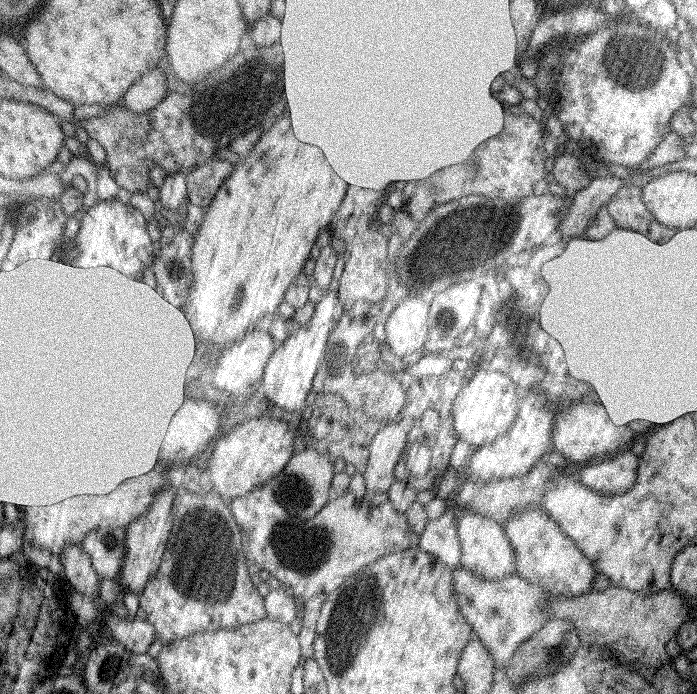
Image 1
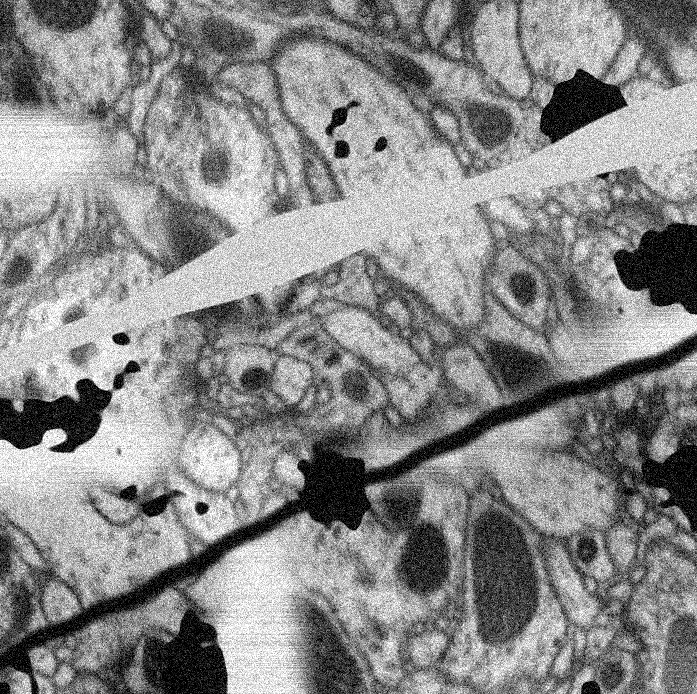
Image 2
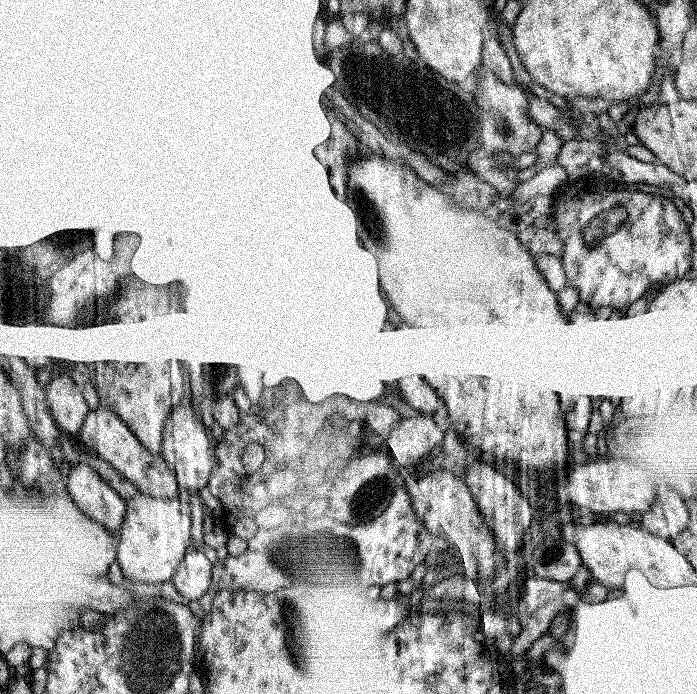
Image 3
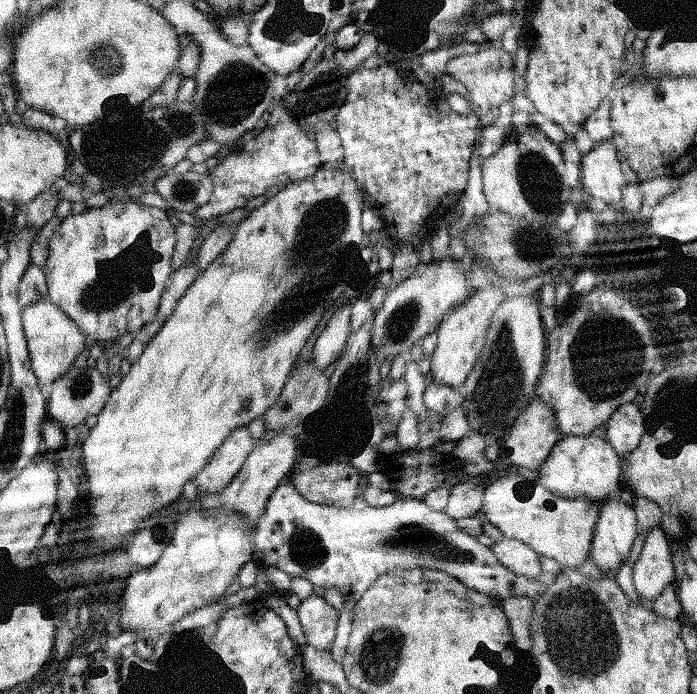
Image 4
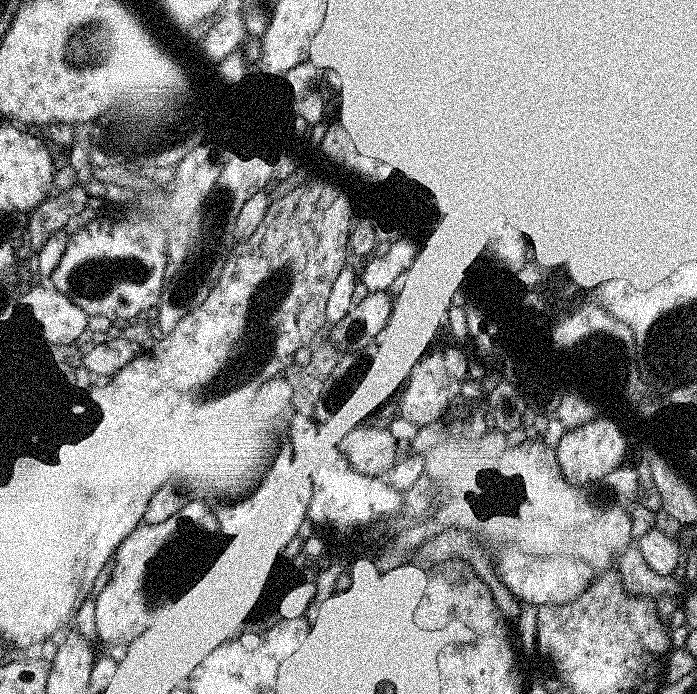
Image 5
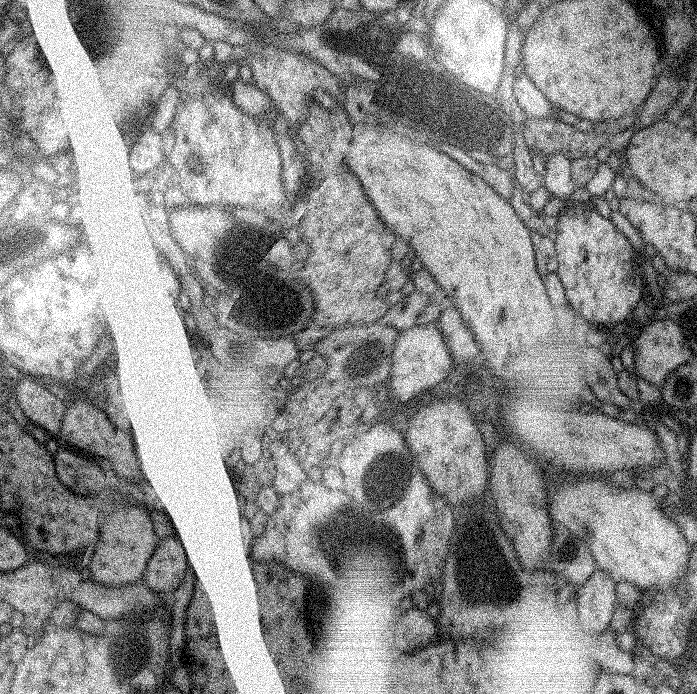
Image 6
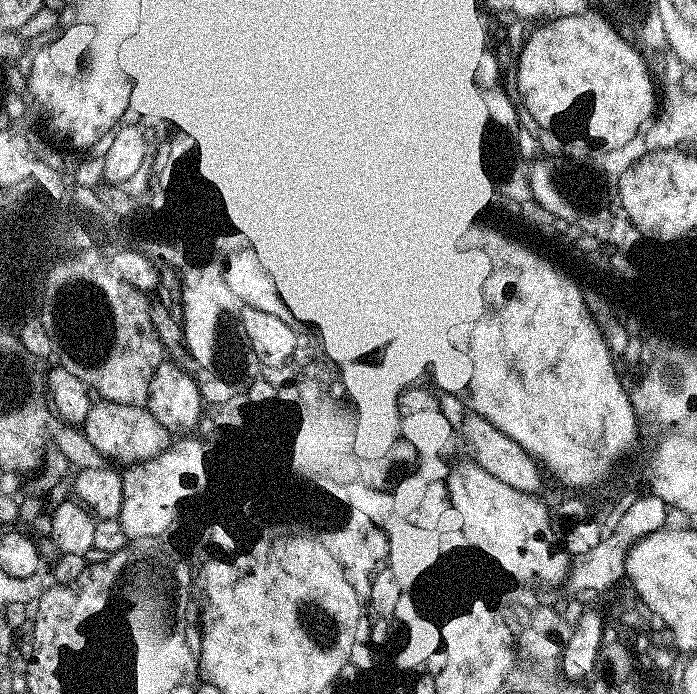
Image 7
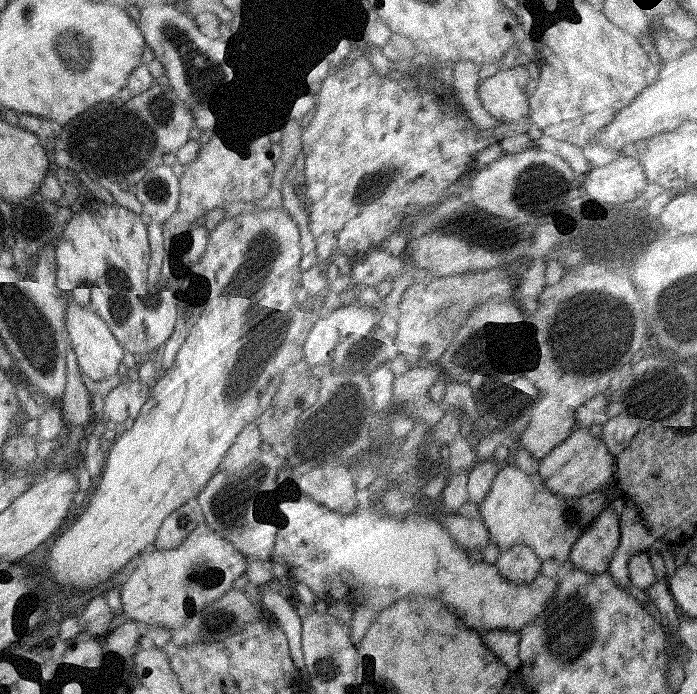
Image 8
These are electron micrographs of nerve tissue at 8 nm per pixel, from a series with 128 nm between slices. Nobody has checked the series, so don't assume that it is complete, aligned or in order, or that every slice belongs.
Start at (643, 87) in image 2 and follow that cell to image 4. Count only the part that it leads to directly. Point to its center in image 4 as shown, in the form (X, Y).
(16, 162)

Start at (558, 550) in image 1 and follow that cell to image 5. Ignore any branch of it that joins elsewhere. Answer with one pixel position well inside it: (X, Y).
(532, 479)

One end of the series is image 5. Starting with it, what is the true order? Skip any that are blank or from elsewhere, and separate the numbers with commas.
5, 8, 4, 7, 3, 6, 1, 2

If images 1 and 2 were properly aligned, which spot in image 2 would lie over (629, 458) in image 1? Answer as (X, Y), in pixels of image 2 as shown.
(99, 499)

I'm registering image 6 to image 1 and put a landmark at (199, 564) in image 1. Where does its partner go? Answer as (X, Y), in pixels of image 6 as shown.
(491, 575)

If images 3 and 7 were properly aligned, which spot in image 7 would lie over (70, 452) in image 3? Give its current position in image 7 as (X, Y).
(72, 443)

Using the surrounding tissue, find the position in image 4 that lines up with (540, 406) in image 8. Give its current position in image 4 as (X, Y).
(537, 416)

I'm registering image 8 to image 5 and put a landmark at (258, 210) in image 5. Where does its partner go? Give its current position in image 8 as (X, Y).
(215, 226)

